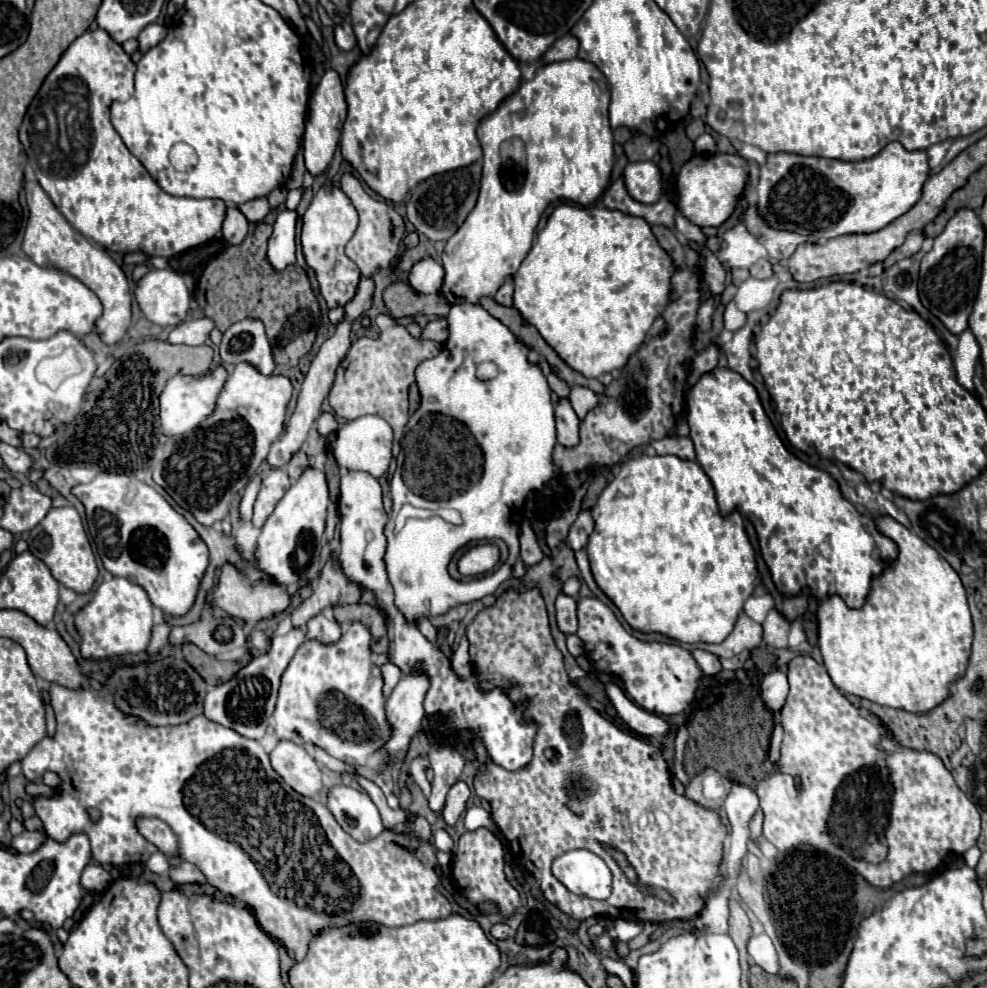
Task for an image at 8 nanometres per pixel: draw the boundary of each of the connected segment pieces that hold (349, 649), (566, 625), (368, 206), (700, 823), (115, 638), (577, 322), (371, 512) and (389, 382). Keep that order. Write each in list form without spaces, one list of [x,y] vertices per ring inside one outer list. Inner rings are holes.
[[[350,623],[344,625],[344,633],[338,643],[320,645],[314,641],[304,641],[304,645],[298,647],[290,667],[282,675],[282,687],[274,711],[274,731],[278,739],[288,739],[296,745],[316,745],[328,755],[354,767],[366,765],[366,759],[372,755],[380,755],[382,743],[390,737],[390,725],[384,717],[382,675],[370,659],[370,639],[370,631],[362,623]],[[336,693],[344,695],[344,705],[336,705]]]
[[[564,593],[558,595],[556,599],[556,621],[558,627],[564,635],[572,635],[576,633],[576,601],[572,597],[566,597]]]
[[[346,173],[342,177],[342,181],[340,181],[340,187],[350,197],[352,205],[356,207],[356,211],[360,215],[358,229],[356,229],[354,237],[348,241],[348,245],[346,245],[346,255],[360,267],[362,277],[368,277],[370,279],[378,269],[388,269],[390,265],[394,265],[394,261],[400,255],[402,241],[406,237],[406,227],[404,227],[402,217],[394,211],[394,207],[388,205],[388,203],[382,203],[382,201],[372,199],[362,189],[362,185],[360,185],[360,181],[356,177],[352,177],[352,175]]]
[[[532,589],[526,593],[502,593],[492,607],[476,615],[476,619],[466,629],[466,637],[470,641],[470,659],[474,673],[486,685],[482,689],[490,689],[496,685],[506,687],[514,679],[520,685],[520,693],[530,695],[532,699],[532,705],[528,705],[526,709],[526,719],[538,723],[538,735],[534,741],[534,759],[530,761],[530,767],[524,767],[522,771],[506,771],[502,767],[494,767],[494,763],[488,761],[486,767],[480,771],[480,777],[474,779],[474,791],[478,797],[490,803],[492,819],[506,837],[514,859],[518,859],[518,863],[534,875],[544,897],[560,911],[578,921],[584,921],[594,915],[608,915],[612,919],[662,923],[674,919],[692,919],[694,915],[698,915],[706,903],[706,893],[712,881],[718,877],[718,863],[724,855],[726,827],[720,823],[716,811],[704,809],[692,799],[676,795],[668,765],[660,749],[628,731],[618,729],[614,723],[606,721],[594,707],[586,703],[584,693],[576,685],[572,685],[564,667],[564,657],[554,645],[548,627],[546,605],[542,601],[540,591]],[[496,633],[506,635],[508,649],[504,649],[504,643],[494,643]],[[572,849],[588,849],[602,857],[604,863],[612,869],[614,883],[612,895],[608,899],[582,899],[570,893],[562,883],[556,883],[550,865],[556,857]],[[612,849],[624,853],[636,871],[640,883],[666,889],[674,897],[674,901],[664,903],[660,899],[644,895],[616,863],[610,853]],[[578,901],[582,903],[582,907],[576,907]]]
[[[114,577],[110,581],[104,581],[96,589],[94,599],[76,613],[76,627],[82,635],[82,643],[80,643],[82,657],[104,659],[112,655],[144,651],[150,641],[152,625],[154,625],[152,603],[146,591],[142,591],[142,587],[130,583],[124,577]]]
[[[560,205],[550,215],[546,227],[536,235],[536,243],[514,277],[514,307],[522,313],[526,323],[538,329],[568,367],[588,379],[598,379],[604,373],[622,369],[630,355],[640,349],[652,323],[670,301],[674,273],[676,265],[672,257],[658,245],[644,219],[608,211],[602,205]]]
[[[342,471],[340,473],[340,569],[350,583],[356,583],[360,589],[368,589],[376,595],[376,607],[384,613],[386,625],[392,623],[388,607],[382,603],[382,593],[388,587],[386,569],[382,563],[382,555],[386,549],[384,525],[386,513],[382,507],[382,489],[380,483],[366,471]]]
[[[376,319],[380,335],[376,339],[362,337],[352,343],[348,355],[338,367],[336,381],[330,389],[328,401],[338,417],[356,419],[362,415],[378,415],[390,423],[394,429],[394,441],[402,437],[402,429],[410,419],[408,413],[408,387],[412,385],[416,367],[440,353],[442,345],[430,339],[414,339],[404,327],[396,325],[392,319]]]

